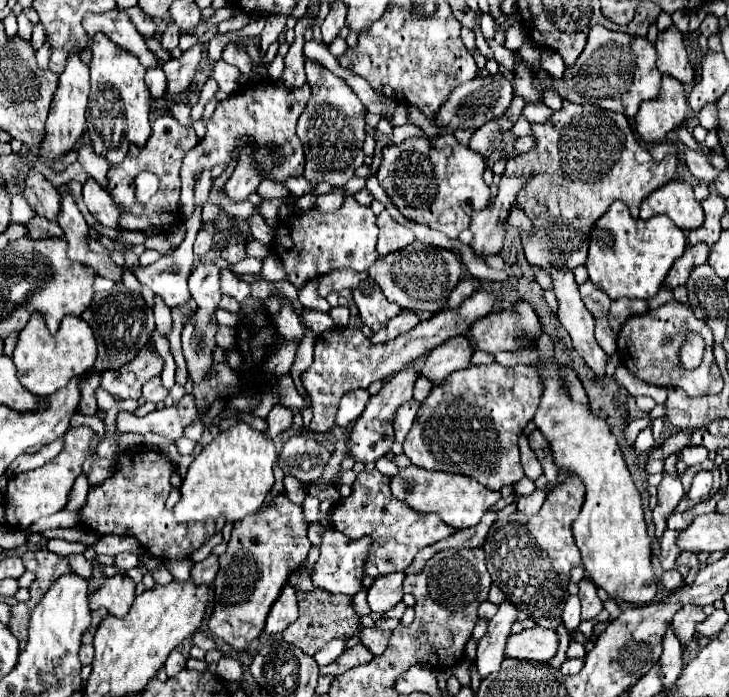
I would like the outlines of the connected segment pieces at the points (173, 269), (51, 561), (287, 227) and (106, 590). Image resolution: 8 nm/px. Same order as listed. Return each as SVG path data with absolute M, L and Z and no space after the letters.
M196 205L194 213L184 220L184 225L186 225L186 237L184 241L178 245L178 251L172 255L172 257L162 257L158 259L154 265L148 265L148 267L134 267L132 273L138 277L140 283L148 285L156 295L160 295L166 305L170 309L174 307L180 307L182 303L188 303L190 301L190 293L186 289L186 283L188 283L188 277L190 277L190 271L192 271L192 263L194 263L194 253L192 253L192 245L194 245L194 240L198 234L198 229L202 225L202 205Z
M36 549L36 551L26 551L22 555L22 561L24 561L24 567L30 569L36 579L32 581L30 585L30 601L26 603L30 609L42 599L42 595L48 591L48 587L64 573L70 571L68 567L68 561L66 557L62 555L56 555L48 549Z
M346 197L342 207L334 213L320 213L316 209L290 213L290 217L282 219L276 227L272 245L288 273L288 279L294 285L302 285L334 269L348 267L354 271L366 271L380 257L376 251L376 239L378 227L372 209L356 203L354 197Z
M114 575L108 577L104 587L90 597L90 607L98 609L98 607L106 607L108 613L122 617L128 613L136 591L134 591L136 583L128 577L128 575Z

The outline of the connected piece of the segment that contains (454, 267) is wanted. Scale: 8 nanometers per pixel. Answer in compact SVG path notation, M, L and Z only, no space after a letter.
M420 241L410 243L408 247L394 251L386 257L380 257L370 269L368 275L382 287L384 295L406 309L420 309L436 313L446 307L450 291L462 277L462 263L454 251L424 245Z

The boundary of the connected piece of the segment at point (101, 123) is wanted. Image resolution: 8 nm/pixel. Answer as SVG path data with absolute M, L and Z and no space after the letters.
M98 33L92 37L94 59L90 65L90 105L86 117L86 129L94 149L102 153L110 163L120 163L130 143L144 145L150 137L150 91L144 83L146 67L136 55L110 43L106 35Z

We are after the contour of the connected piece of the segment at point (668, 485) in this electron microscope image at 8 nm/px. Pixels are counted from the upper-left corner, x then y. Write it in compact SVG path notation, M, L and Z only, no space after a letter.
M664 471L664 479L658 485L658 507L654 507L654 523L656 523L656 537L660 539L664 529L666 529L666 517L672 513L672 509L678 505L682 499L684 489L680 483L680 477L668 475Z

